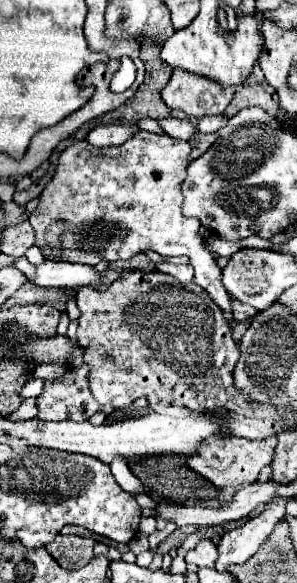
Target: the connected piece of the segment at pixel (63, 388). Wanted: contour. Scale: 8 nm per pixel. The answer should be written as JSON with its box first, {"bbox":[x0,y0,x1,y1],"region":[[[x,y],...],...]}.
{"bbox":[36,362,114,422],"region":[[[84,362],[80,368],[72,368],[72,364],[66,366],[66,374],[60,380],[44,380],[44,390],[42,394],[36,398],[36,406],[38,406],[38,416],[40,420],[74,420],[74,422],[82,422],[88,420],[94,412],[102,410],[104,414],[112,414],[114,406],[112,404],[98,404],[90,392],[90,382],[88,382],[88,364]]]}

